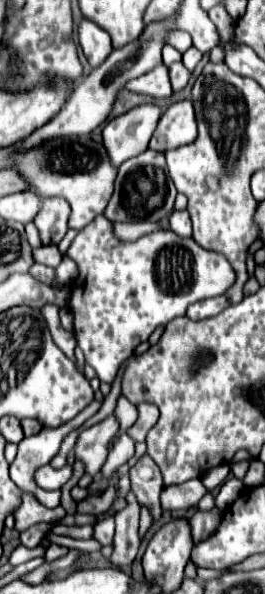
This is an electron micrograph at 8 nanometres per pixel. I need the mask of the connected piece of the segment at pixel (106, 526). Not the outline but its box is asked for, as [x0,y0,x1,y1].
[93,518,115,546]

